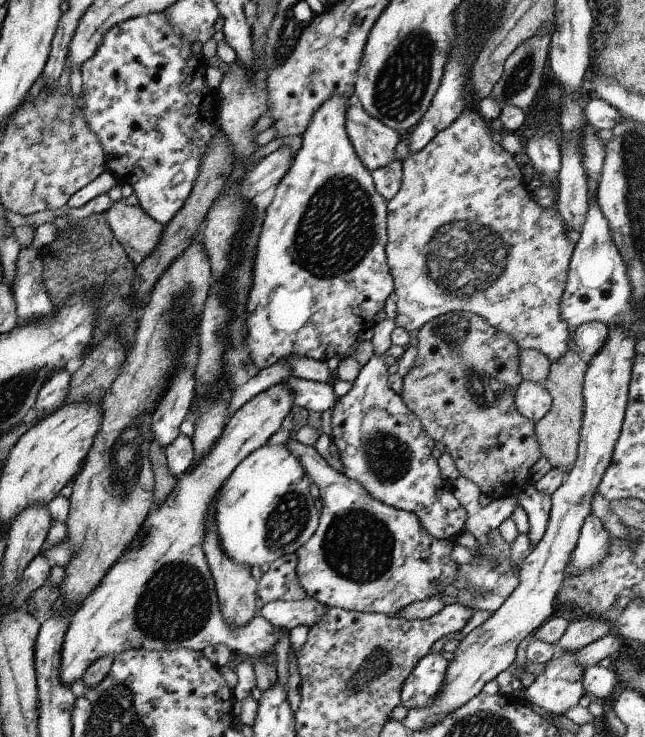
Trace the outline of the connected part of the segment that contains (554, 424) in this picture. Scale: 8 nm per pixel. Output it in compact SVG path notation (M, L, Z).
M569 348L559 361L551 362L548 378L544 381L544 387L548 389L551 396L550 412L535 424L541 456L548 460L552 469L561 470L564 474L568 474L576 462L583 419L583 378L587 369L587 363L577 353L574 351L574 348Z

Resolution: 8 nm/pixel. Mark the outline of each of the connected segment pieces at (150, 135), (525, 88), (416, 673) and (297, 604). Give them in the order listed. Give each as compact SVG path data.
M150 13L113 26L96 52L80 67L85 122L101 139L108 158L108 171L115 176L117 184L130 184L146 214L163 225L168 225L185 206L199 176L202 160L220 133L215 109L219 89L210 89L204 84L205 60L192 56L191 46L181 38L181 32L176 32L168 15Z
M546 34L541 37L532 37L525 40L518 48L510 54L504 63L504 72L500 80L494 85L491 92L492 98L498 102L501 110L506 105L515 106L523 110L534 108L538 92L542 90L542 75L544 64L548 58L551 36Z
M442 651L434 654L427 654L422 657L418 664L412 669L408 678L403 682L401 690L401 703L408 709L415 709L424 705L431 705L437 697L439 690L443 690L445 674L449 667L449 662L441 655Z
M307 596L305 599L299 601L274 601L265 604L262 607L261 614L256 616L262 616L273 623L274 626L290 631L293 628L296 628L296 626L308 626L310 628L326 614L326 611L327 605L323 605L315 598Z

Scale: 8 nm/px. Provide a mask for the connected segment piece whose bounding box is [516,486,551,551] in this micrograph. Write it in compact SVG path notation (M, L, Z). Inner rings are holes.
M526 486L516 497L528 516L527 536L530 540L529 551L531 551L546 532L551 511L551 496L538 492L534 486Z

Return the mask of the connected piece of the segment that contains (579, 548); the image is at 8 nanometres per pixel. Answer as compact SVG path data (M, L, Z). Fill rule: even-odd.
M591 512L580 529L577 545L566 568L566 577L571 580L584 569L601 565L607 555L609 536L602 521Z

